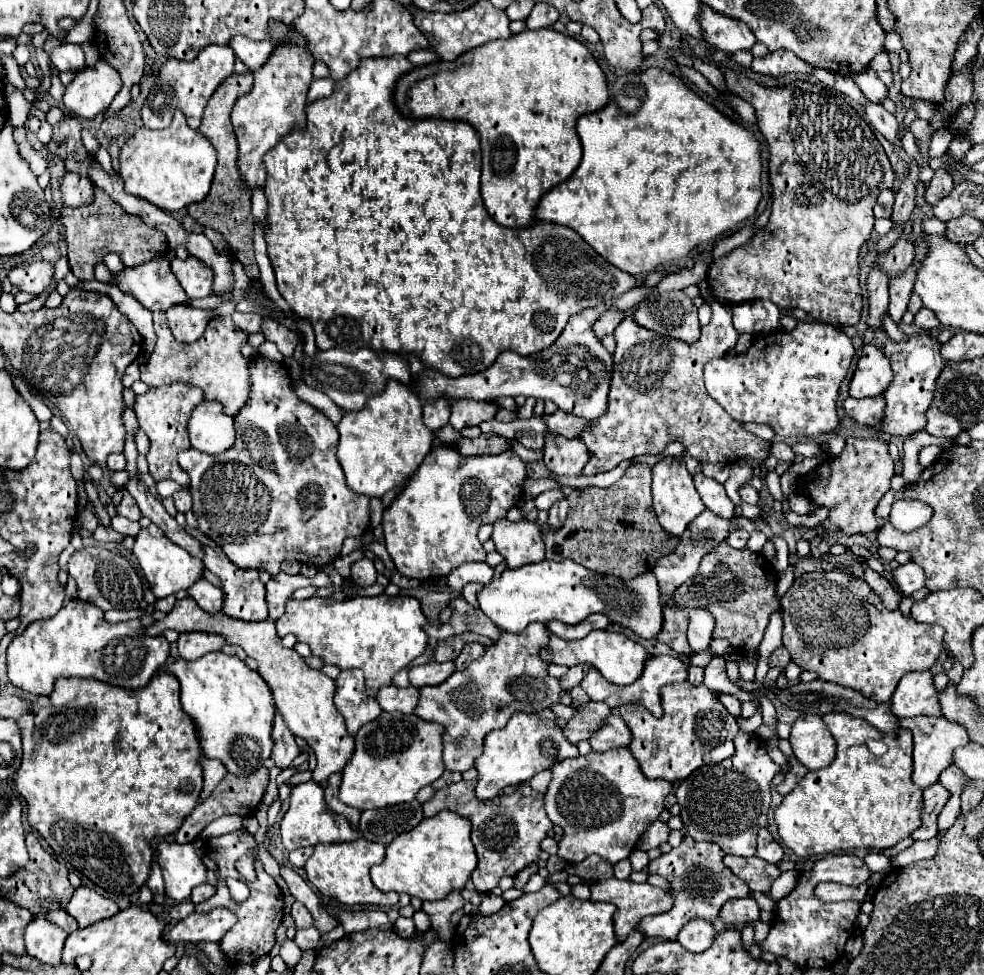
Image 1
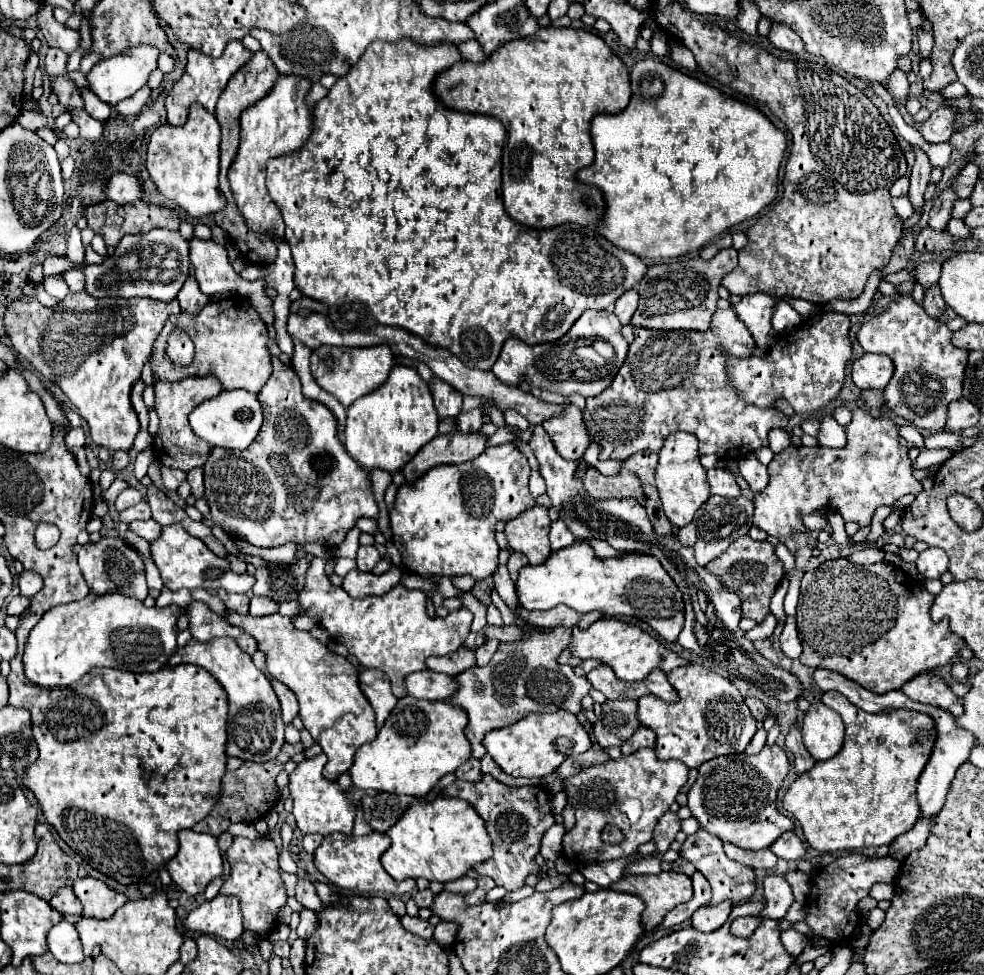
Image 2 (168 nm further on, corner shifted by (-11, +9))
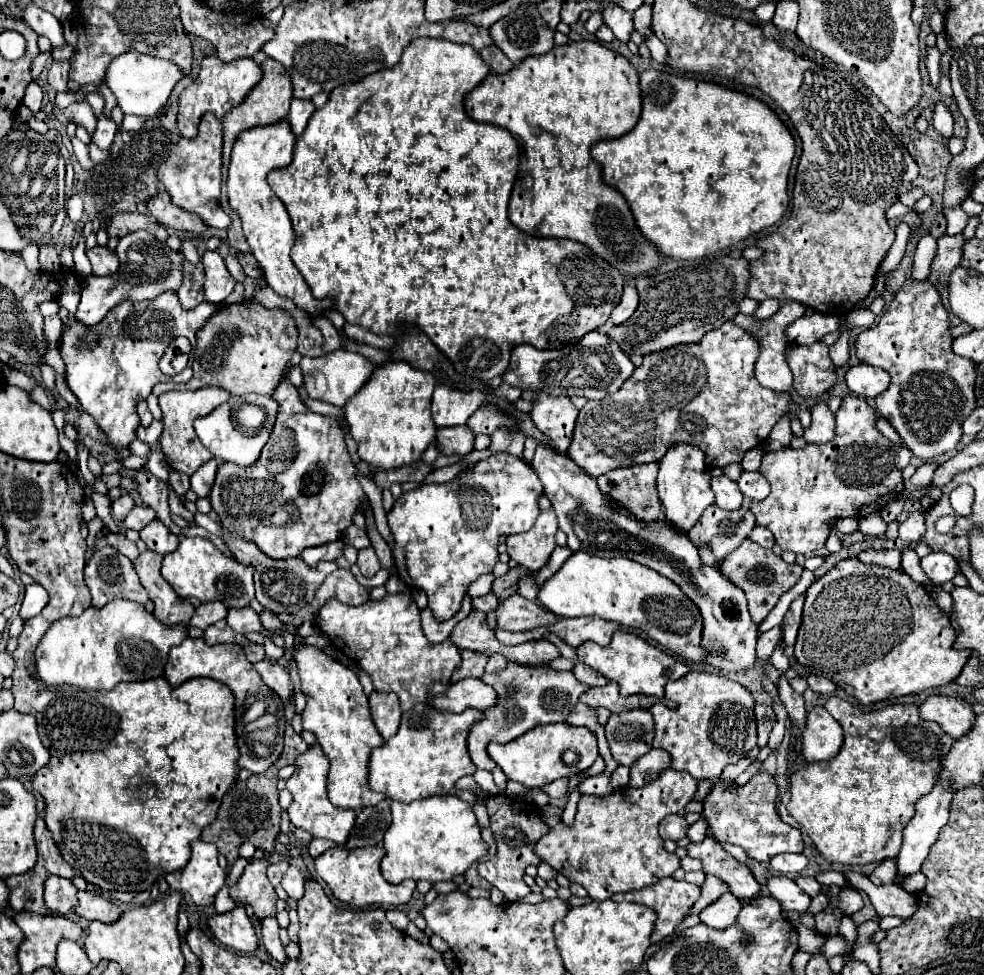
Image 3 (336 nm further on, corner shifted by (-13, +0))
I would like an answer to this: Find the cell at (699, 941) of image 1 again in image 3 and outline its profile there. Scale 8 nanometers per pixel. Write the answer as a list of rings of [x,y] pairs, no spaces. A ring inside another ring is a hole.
[[[728,891],[700,911],[700,921],[712,929],[726,929],[736,921],[740,909],[742,903]]]

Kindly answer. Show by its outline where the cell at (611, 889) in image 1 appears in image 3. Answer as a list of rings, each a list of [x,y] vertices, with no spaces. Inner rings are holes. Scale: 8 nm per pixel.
[[[664,877],[658,883],[648,885],[644,889],[630,891],[630,893],[616,893],[612,901],[634,901],[634,903],[642,903],[654,909],[658,915],[658,921],[652,933],[652,943],[658,943],[664,937],[674,933],[674,929],[690,913],[698,897],[700,897],[698,885]]]

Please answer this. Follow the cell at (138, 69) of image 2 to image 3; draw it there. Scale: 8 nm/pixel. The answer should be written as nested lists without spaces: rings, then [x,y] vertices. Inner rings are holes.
[[[126,51],[112,59],[108,71],[106,71],[106,85],[112,89],[112,93],[118,99],[118,107],[128,115],[142,115],[142,117],[152,117],[156,115],[168,101],[174,85],[184,77],[182,69],[166,59],[150,57],[150,55],[140,55],[136,51]]]

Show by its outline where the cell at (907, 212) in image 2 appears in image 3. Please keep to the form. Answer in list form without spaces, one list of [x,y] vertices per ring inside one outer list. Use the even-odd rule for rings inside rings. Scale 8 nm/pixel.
[[[912,187],[908,193],[900,195],[900,203],[906,205],[906,207],[912,207],[912,205],[922,197],[922,195],[924,195],[924,191],[922,191],[920,187]]]

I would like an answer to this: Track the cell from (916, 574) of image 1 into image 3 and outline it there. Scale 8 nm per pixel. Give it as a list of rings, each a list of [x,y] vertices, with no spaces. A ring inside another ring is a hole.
[[[932,551],[920,561],[920,567],[936,585],[954,579],[954,575],[958,573],[958,561],[944,551]]]

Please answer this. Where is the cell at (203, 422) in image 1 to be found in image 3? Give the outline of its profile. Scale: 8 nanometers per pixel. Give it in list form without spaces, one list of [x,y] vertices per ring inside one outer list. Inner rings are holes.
[[[250,393],[250,395],[244,395],[244,397],[230,397],[226,403],[222,403],[220,407],[216,407],[212,413],[208,413],[206,417],[200,417],[196,419],[194,423],[194,429],[202,441],[202,445],[218,459],[218,461],[230,461],[230,463],[236,463],[236,465],[252,465],[262,447],[266,445],[270,433],[272,433],[272,427],[274,427],[274,421],[276,421],[276,413],[278,413],[278,401],[272,397],[272,395],[256,395],[256,393]],[[238,403],[252,403],[252,405],[260,405],[264,407],[266,411],[266,425],[258,431],[258,433],[246,433],[246,431],[238,431],[238,425],[234,423],[232,419],[232,411],[238,407]]]

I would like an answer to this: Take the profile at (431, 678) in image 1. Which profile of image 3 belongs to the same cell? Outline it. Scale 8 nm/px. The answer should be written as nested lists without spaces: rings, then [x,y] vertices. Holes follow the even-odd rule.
[[[462,651],[462,667],[458,667],[452,673],[452,683],[466,679],[466,677],[482,677],[486,661],[488,661],[488,655],[484,655],[484,653]]]

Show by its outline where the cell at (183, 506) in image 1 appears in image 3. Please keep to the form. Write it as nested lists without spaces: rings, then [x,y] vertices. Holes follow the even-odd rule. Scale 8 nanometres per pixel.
[[[210,459],[208,463],[204,463],[204,465],[190,477],[192,491],[194,491],[198,497],[208,497],[212,485],[214,485],[216,469],[218,469],[218,461],[216,461],[216,459]]]

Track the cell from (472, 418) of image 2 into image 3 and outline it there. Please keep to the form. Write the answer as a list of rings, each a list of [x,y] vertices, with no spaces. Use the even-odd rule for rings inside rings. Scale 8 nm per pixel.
[[[448,427],[436,431],[436,449],[442,455],[466,455],[472,451],[474,435],[468,431],[468,427]]]

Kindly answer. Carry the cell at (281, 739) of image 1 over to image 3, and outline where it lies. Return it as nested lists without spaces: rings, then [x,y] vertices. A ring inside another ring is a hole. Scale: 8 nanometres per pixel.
[[[268,659],[260,661],[254,665],[254,669],[260,673],[262,681],[282,699],[282,701],[288,701],[290,697],[294,697],[294,685],[290,681],[290,675],[288,671],[284,671],[280,665],[274,665],[270,663]]]

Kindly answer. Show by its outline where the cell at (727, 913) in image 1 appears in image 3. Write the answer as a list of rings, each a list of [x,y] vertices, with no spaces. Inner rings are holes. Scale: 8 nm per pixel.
[[[772,877],[768,881],[768,889],[770,895],[776,897],[782,905],[782,909],[786,911],[806,911],[810,905],[810,897],[796,885],[796,881],[788,879],[788,877]]]

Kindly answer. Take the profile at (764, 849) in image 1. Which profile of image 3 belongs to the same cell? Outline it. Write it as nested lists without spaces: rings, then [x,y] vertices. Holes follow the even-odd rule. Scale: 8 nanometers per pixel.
[[[788,853],[776,855],[770,861],[770,867],[780,875],[798,875],[806,865],[808,865],[808,859],[804,855],[788,855]]]

